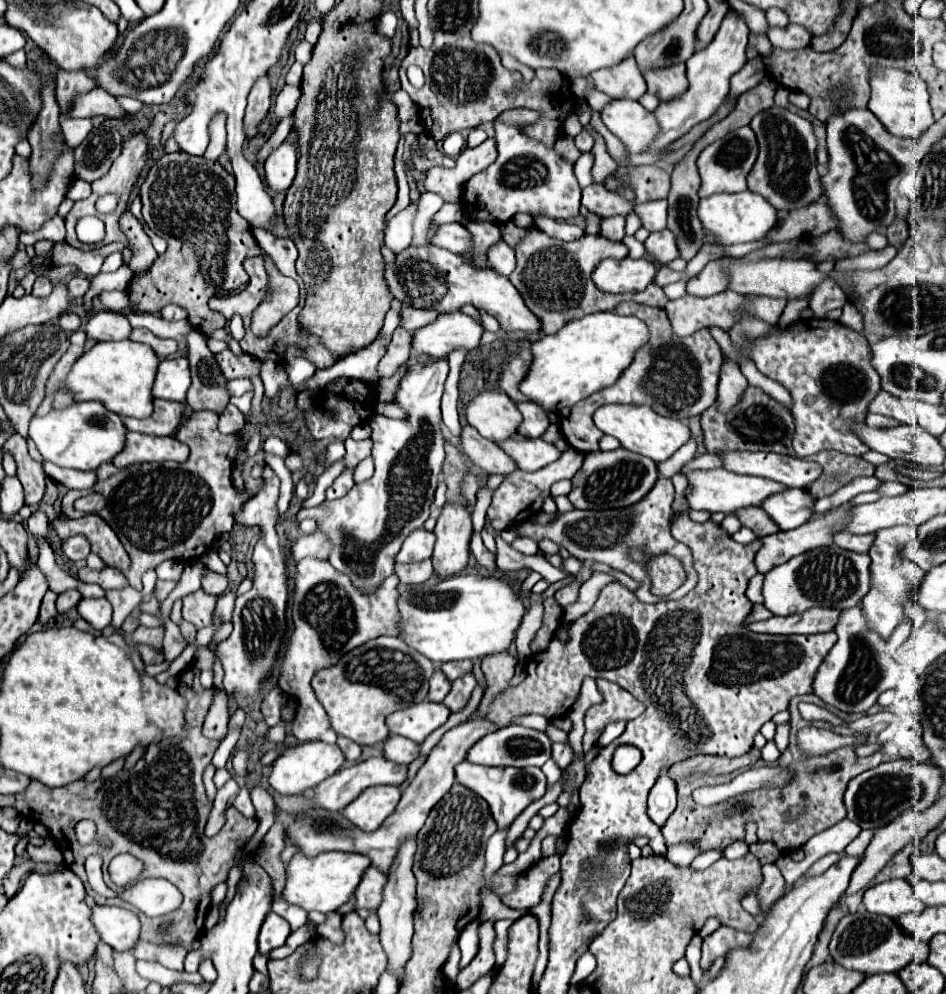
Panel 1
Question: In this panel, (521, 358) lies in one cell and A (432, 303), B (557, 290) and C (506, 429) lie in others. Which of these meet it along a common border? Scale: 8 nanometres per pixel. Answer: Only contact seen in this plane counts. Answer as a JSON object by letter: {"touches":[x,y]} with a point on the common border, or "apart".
{"A":"apart","B":"apart","C":{"touches":[507,395]}}

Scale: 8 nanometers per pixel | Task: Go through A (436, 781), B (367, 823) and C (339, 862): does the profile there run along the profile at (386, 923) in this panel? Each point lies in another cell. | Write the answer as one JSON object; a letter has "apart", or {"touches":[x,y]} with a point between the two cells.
{"A":{"touches":[397,852]},"B":"apart","C":"apart"}

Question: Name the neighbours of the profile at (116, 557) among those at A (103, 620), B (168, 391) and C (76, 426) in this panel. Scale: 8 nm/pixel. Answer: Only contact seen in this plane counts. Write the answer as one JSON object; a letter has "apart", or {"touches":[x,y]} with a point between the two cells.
{"A":"apart","B":"apart","C":"apart"}

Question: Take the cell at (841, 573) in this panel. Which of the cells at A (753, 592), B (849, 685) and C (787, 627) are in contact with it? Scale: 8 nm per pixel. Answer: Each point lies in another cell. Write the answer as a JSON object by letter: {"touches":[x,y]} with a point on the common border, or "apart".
{"A":{"touches":[762,589]},"B":{"touches":[850,607]},"C":{"touches":[806,609]}}

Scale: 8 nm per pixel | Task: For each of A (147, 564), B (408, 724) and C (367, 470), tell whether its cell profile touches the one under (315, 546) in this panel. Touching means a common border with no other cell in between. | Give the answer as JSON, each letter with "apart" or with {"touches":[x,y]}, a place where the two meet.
{"A":"apart","B":"apart","C":"apart"}

